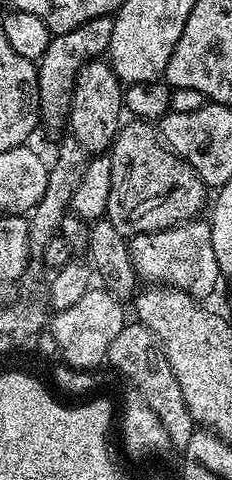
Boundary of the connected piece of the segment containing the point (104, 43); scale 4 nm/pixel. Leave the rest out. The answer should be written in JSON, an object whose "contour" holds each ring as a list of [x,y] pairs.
{"contour":[[[98,16],[73,30],[52,35],[45,54],[37,61],[39,119],[42,127],[47,127],[51,132],[60,131],[59,133],[68,127],[77,74],[89,61],[100,59],[110,49],[114,25],[115,21],[111,16]]]}

